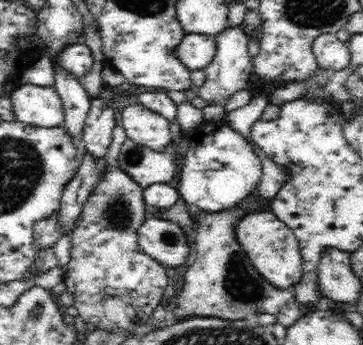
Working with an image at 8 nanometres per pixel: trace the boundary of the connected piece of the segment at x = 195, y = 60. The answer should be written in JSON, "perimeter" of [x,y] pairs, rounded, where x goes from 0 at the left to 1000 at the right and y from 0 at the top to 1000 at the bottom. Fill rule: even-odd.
{"perimeter":[[[537,99],[512,101],[485,139],[493,171],[515,188],[523,206],[565,200],[595,151],[601,104]]]}

